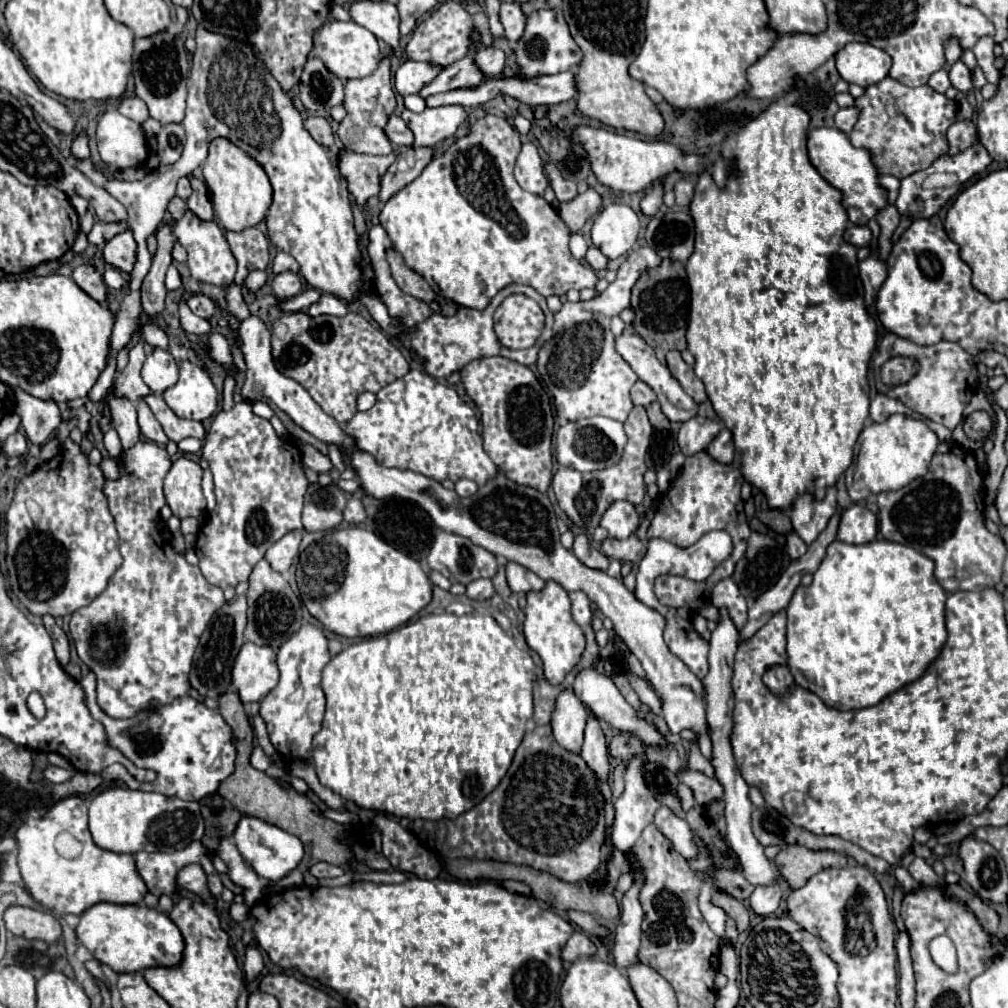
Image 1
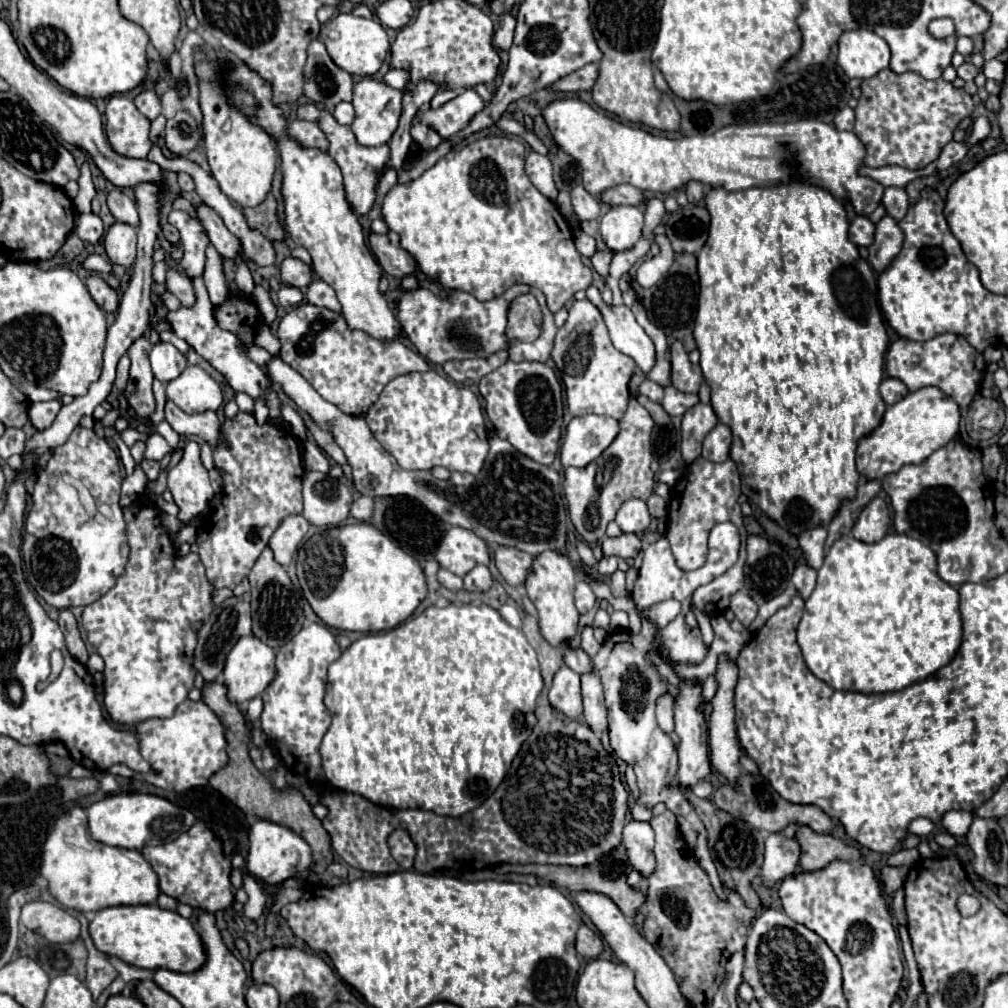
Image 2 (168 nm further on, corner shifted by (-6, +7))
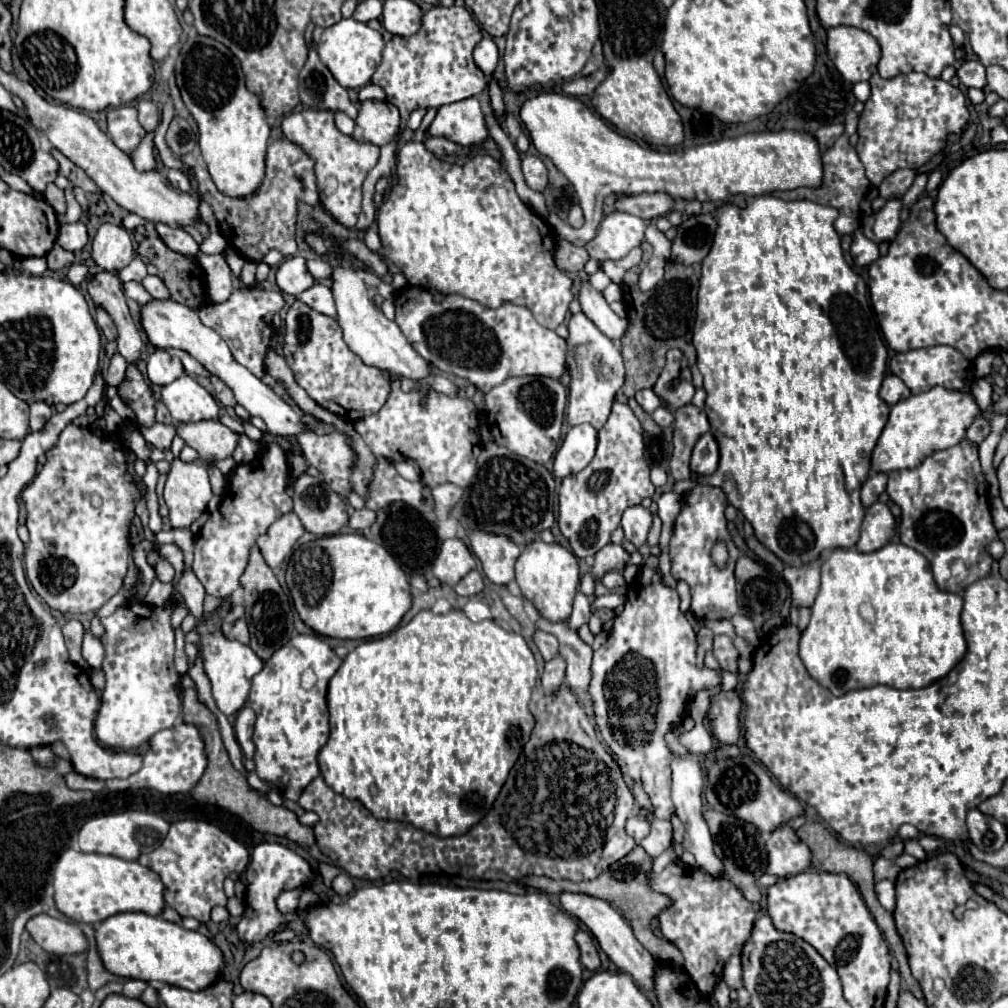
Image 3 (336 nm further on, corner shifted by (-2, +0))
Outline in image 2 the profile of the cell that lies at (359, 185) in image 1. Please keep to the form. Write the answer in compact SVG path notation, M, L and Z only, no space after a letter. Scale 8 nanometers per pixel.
M307 102L307 104L301 104L297 108L297 118L299 120L307 120L307 122L315 122L319 124L319 128L325 132L327 140L329 140L329 150L327 154L337 162L337 166L341 168L341 174L343 174L343 186L345 186L345 196L347 196L347 202L353 206L353 212L355 214L367 214L371 208L373 208L373 202L375 202L375 186L377 186L377 170L381 170L385 166L385 162L389 160L389 146L383 144L383 146L361 146L357 140L355 140L355 134L351 132L349 126L341 126L333 114L325 108L317 108L315 104Z

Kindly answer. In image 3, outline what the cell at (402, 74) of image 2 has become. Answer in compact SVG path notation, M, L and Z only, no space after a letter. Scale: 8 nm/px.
M369 83L369 85L365 85L365 87L359 91L359 101L363 101L363 99L377 99L377 101L383 101L383 99L385 99L385 91L383 91L379 85Z

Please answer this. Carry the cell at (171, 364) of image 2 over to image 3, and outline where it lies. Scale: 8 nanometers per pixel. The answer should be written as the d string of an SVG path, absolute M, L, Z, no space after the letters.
M157 349L149 359L147 359L147 375L153 385L169 385L177 377L181 377L183 365L177 357L171 357L165 349Z

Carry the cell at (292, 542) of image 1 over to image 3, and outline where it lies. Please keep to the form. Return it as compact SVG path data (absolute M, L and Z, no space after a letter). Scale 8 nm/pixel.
M287 513L281 515L269 529L265 535L261 535L257 539L257 547L261 549L267 565L271 569L279 567L285 557L291 553L293 545L297 543L297 539L305 533L299 517L295 513Z

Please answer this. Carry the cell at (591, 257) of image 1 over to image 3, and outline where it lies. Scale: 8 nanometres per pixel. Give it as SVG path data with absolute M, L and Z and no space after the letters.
M599 269L597 273L589 275L589 283L591 283L591 285L593 285L593 287L599 291L599 293L603 293L603 289L605 289L605 287L611 283L611 279L609 279L609 277L607 277L607 275L605 275L605 273Z

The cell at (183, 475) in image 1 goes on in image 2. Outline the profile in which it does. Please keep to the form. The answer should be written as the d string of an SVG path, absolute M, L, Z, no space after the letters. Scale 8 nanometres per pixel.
M187 442L183 448L181 462L169 470L167 486L179 506L178 519L188 523L199 516L213 498L213 488L209 484L209 474L199 458L199 444Z

